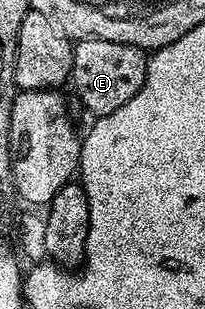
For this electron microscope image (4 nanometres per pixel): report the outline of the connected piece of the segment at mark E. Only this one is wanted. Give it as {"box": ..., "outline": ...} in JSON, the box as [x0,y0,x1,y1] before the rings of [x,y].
{"box":[71,37,147,118],"outline":[[[82,37],[73,46],[73,70],[71,86],[77,92],[81,105],[94,118],[111,115],[111,111],[119,111],[131,95],[143,87],[143,79],[147,75],[146,50],[138,45],[127,43],[111,43],[111,39],[98,37]]]}

